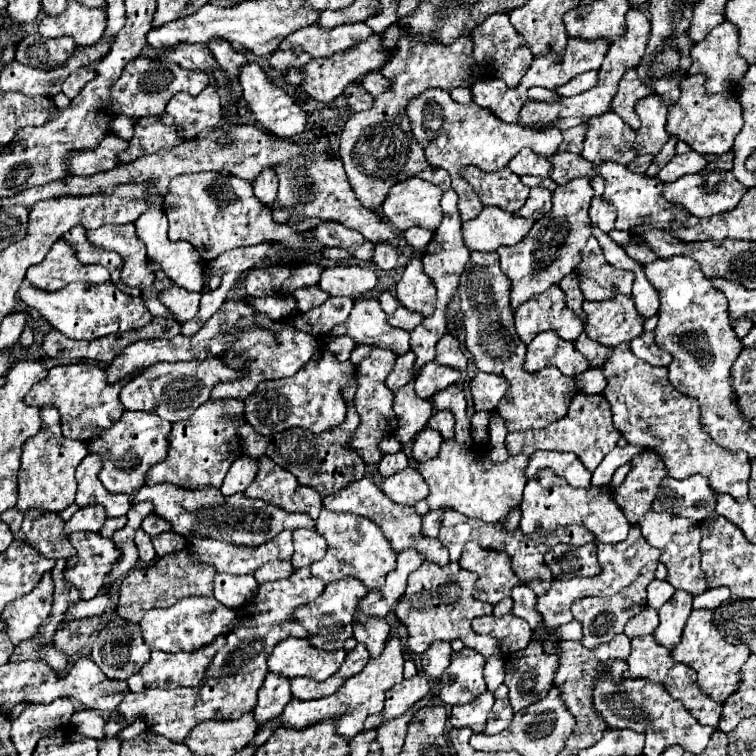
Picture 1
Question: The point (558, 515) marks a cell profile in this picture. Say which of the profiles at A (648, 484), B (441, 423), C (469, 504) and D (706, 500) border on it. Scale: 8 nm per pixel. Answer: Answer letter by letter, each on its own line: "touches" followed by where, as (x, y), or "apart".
A: touches (620, 509)
B: apart
C: touches (522, 492)
D: apart

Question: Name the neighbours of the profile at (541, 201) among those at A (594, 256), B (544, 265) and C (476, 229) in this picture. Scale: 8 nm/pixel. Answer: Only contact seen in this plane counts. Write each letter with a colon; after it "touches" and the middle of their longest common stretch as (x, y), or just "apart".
A: apart
B: touches (552, 205)
C: touches (524, 216)

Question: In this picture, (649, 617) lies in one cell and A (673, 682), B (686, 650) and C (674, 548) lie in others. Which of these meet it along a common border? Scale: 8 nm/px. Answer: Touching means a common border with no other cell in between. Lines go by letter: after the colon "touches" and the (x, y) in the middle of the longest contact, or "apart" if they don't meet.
A: touches (642, 635)
B: apart
C: apart

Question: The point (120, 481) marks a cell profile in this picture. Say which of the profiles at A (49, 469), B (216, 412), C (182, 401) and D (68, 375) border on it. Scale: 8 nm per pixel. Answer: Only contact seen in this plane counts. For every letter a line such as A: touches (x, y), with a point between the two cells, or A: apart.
A: touches (85, 447)
B: touches (162, 459)
C: touches (151, 413)
D: touches (104, 428)

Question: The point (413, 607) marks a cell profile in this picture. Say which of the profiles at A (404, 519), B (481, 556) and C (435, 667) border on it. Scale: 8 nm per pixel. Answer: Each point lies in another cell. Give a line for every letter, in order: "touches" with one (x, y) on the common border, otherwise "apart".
A: touches (436, 563)
B: touches (473, 584)
C: touches (432, 643)

